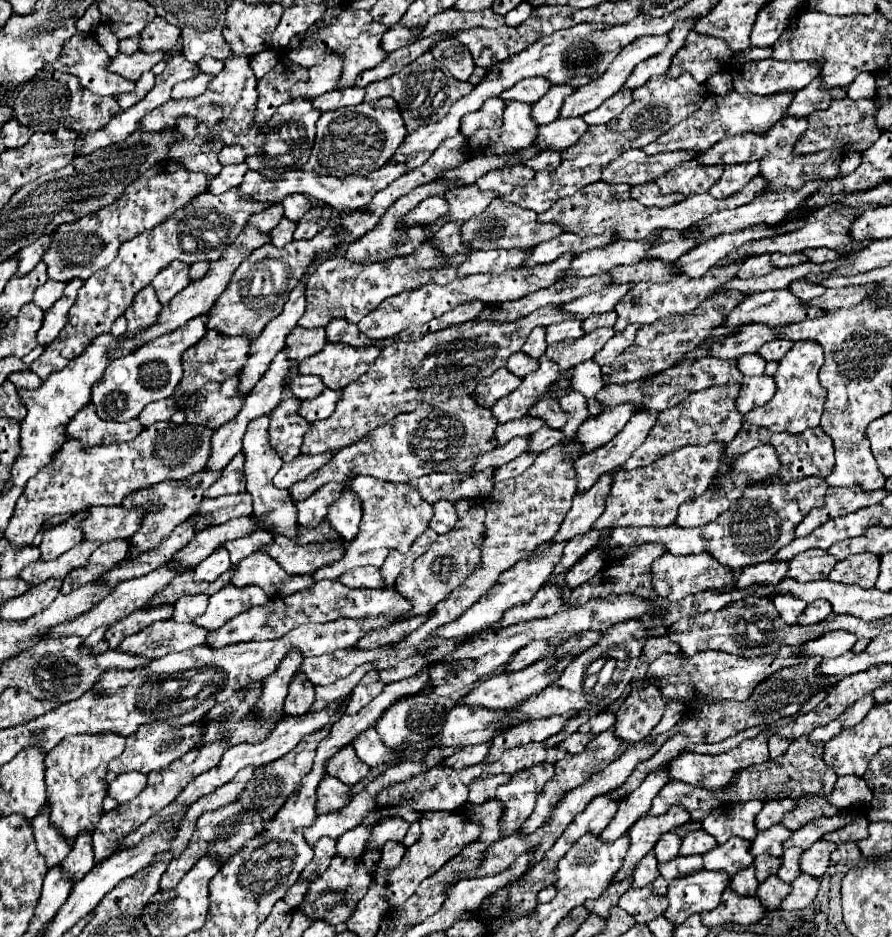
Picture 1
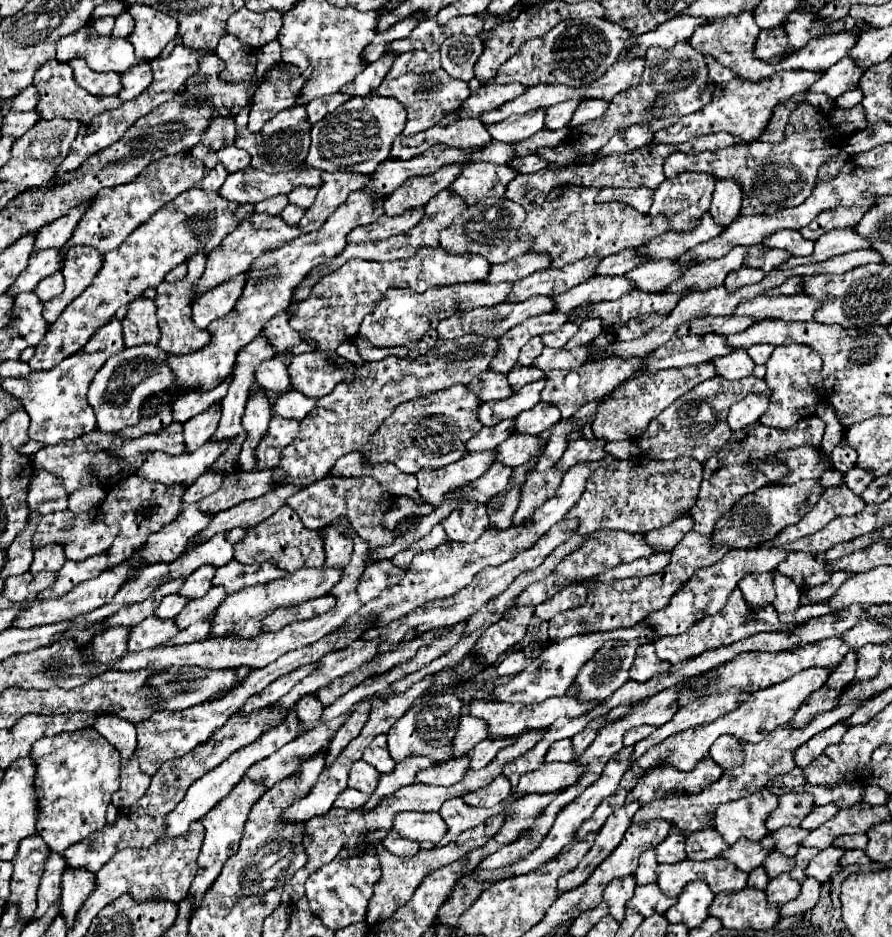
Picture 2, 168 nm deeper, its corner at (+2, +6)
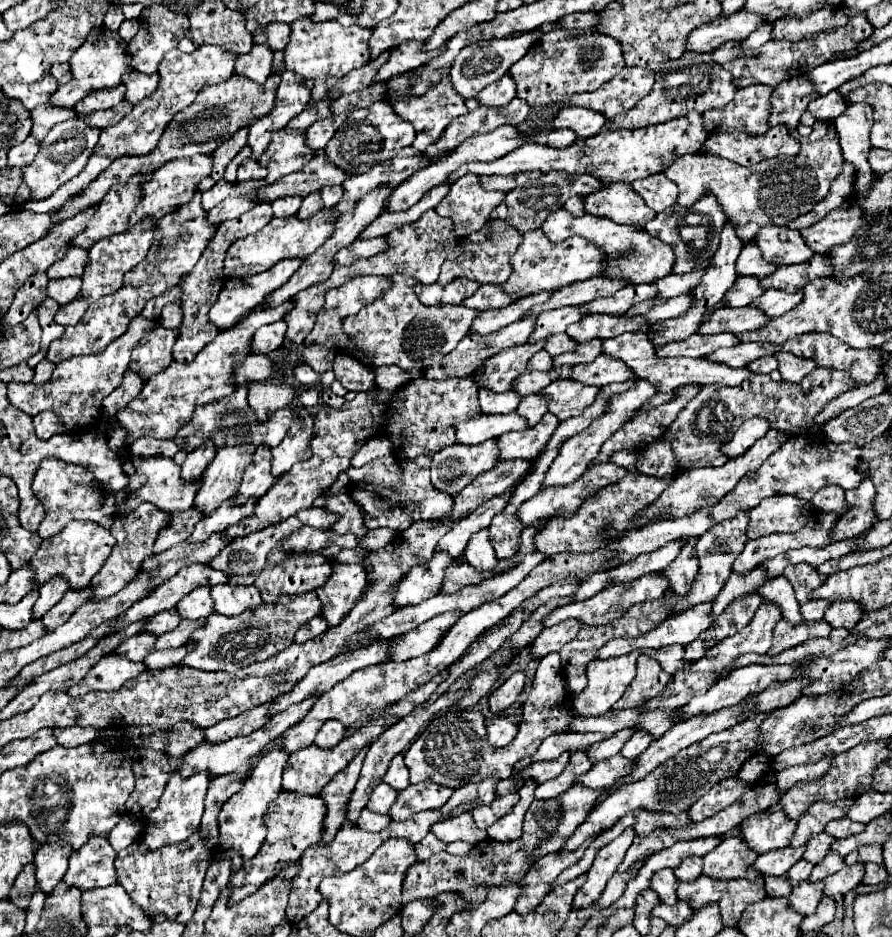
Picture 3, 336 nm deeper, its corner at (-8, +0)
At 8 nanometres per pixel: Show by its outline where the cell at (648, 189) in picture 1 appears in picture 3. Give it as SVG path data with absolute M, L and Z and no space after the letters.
M622 182L606 184L598 192L584 196L584 210L592 216L610 218L616 224L630 224L630 226L638 226L638 228L644 228L644 224L654 220L654 216L656 216L656 212L646 206L646 202L630 188L630 184L622 184Z

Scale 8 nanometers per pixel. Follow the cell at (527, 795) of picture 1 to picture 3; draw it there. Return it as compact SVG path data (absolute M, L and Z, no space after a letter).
M616 754L610 760L602 760L596 766L592 766L592 770L586 772L584 776L580 776L578 782L588 786L588 788L594 788L594 790L608 788L614 782L618 782L620 778L628 776L632 772L634 764L636 764L636 760L630 760L630 758L624 758L622 754Z

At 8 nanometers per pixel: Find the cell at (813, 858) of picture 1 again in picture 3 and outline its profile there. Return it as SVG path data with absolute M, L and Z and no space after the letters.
M854 864L854 866L844 866L840 872L836 872L834 876L828 876L824 894L834 898L834 896L844 896L848 894L852 888L856 888L864 878L864 866L862 864Z

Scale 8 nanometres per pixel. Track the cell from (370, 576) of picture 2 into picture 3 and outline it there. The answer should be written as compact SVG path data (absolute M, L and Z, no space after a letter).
M436 550L430 562L412 568L410 574L400 580L398 590L392 594L396 606L402 608L410 604L420 604L422 600L436 596L438 588L442 588L444 570L452 564L452 560L454 558L448 552Z

